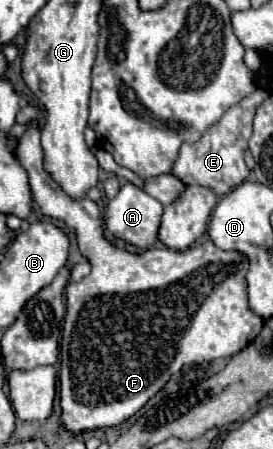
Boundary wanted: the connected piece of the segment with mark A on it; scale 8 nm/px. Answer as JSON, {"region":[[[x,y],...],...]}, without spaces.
{"region":[[[126,182],[120,192],[116,194],[116,198],[110,200],[108,208],[106,208],[106,230],[110,234],[114,234],[116,238],[122,238],[138,248],[150,248],[156,242],[158,236],[158,228],[160,228],[160,218],[162,218],[162,204],[148,196],[146,192],[142,192],[138,186]]]}

